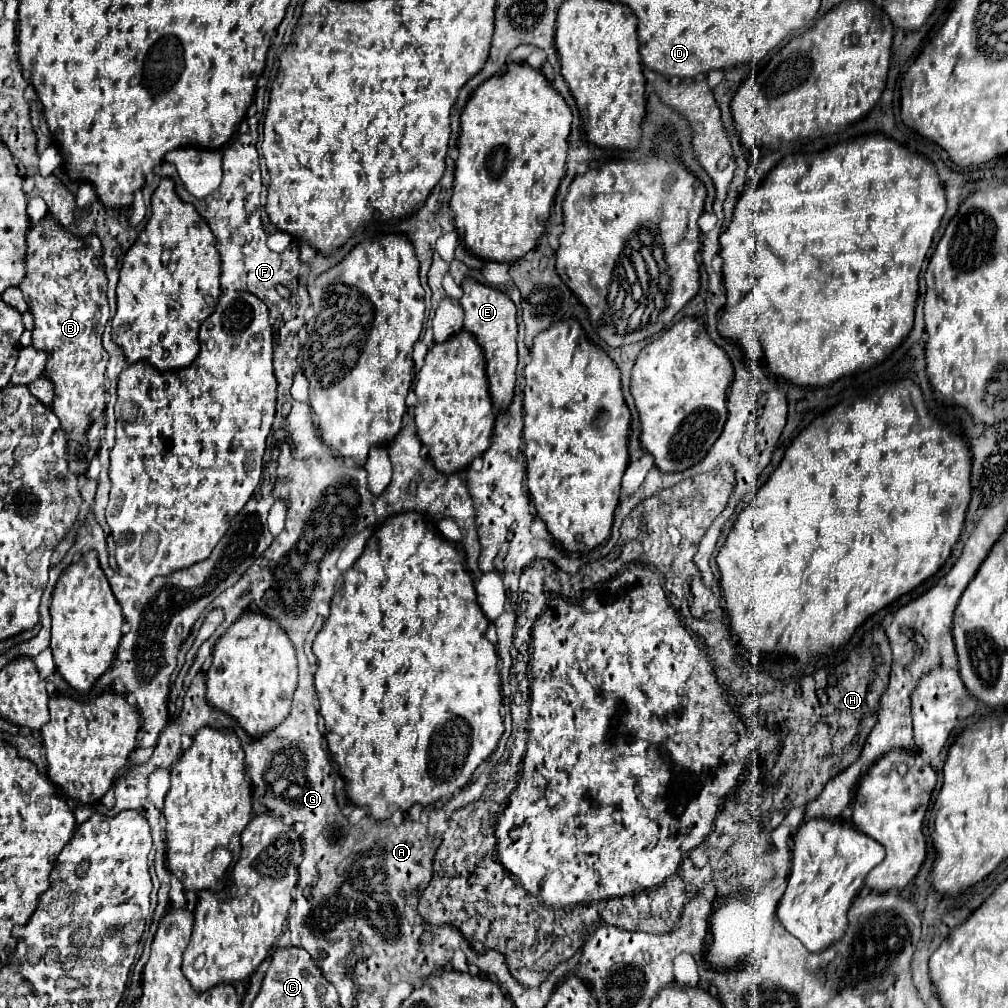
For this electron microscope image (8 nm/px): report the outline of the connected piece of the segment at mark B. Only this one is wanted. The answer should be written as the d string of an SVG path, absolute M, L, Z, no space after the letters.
M51 214L41 218L37 224L29 228L27 234L27 274L23 284L19 284L29 310L35 316L33 328L33 346L49 352L49 362L45 368L45 376L55 382L55 406L53 412L61 420L61 426L67 434L69 462L71 472L83 474L89 468L93 454L99 448L101 428L105 426L105 368L109 362L109 354L101 344L103 328L109 320L107 306L107 276L103 266L103 246L97 234L87 234L85 238L73 236L65 230Z

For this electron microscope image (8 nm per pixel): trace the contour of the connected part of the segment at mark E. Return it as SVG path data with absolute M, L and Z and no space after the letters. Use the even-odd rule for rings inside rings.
M469 276L463 280L461 290L463 290L463 296L461 296L459 304L465 312L463 328L467 328L475 336L475 340L479 342L479 346L485 352L487 378L489 378L489 390L493 396L493 406L495 406L495 410L501 410L511 402L513 388L515 388L515 366L517 366L515 304L511 302L511 298L505 292L491 288L489 284L483 284Z

